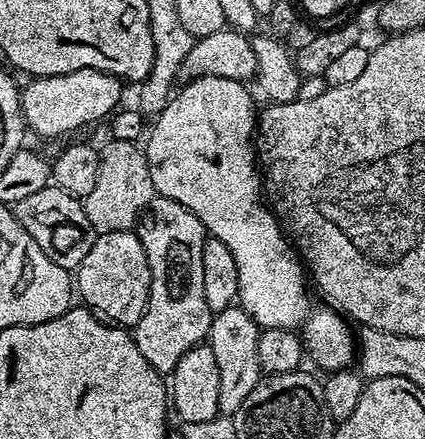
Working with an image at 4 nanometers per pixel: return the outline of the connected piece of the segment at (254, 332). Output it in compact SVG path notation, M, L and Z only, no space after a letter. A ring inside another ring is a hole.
M240 306L228 308L214 315L211 326L209 327L207 343L211 346L211 350L215 350L215 363L219 365L219 406L221 407L222 413L232 414L237 412L239 406L243 406L243 398L247 398L247 394L251 394L251 390L255 390L257 383L263 379L263 373L259 366L260 333L261 328L259 325Z

